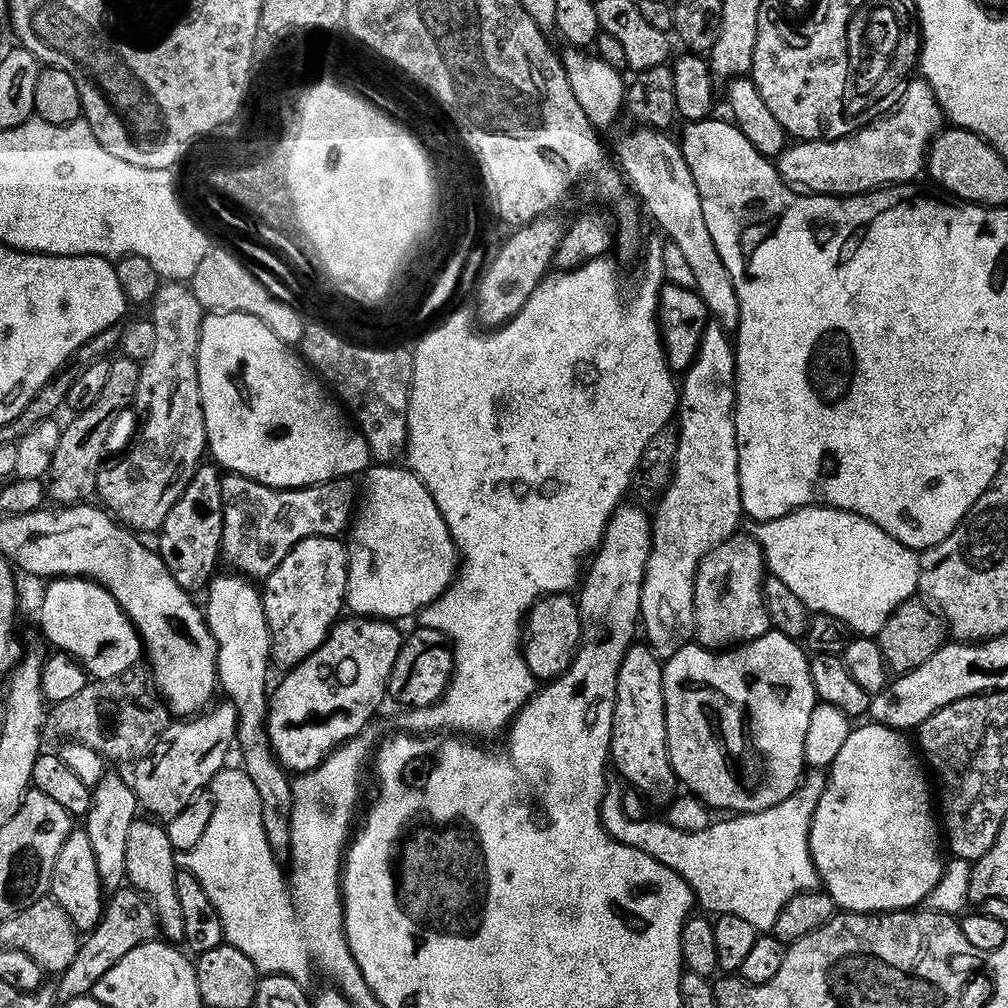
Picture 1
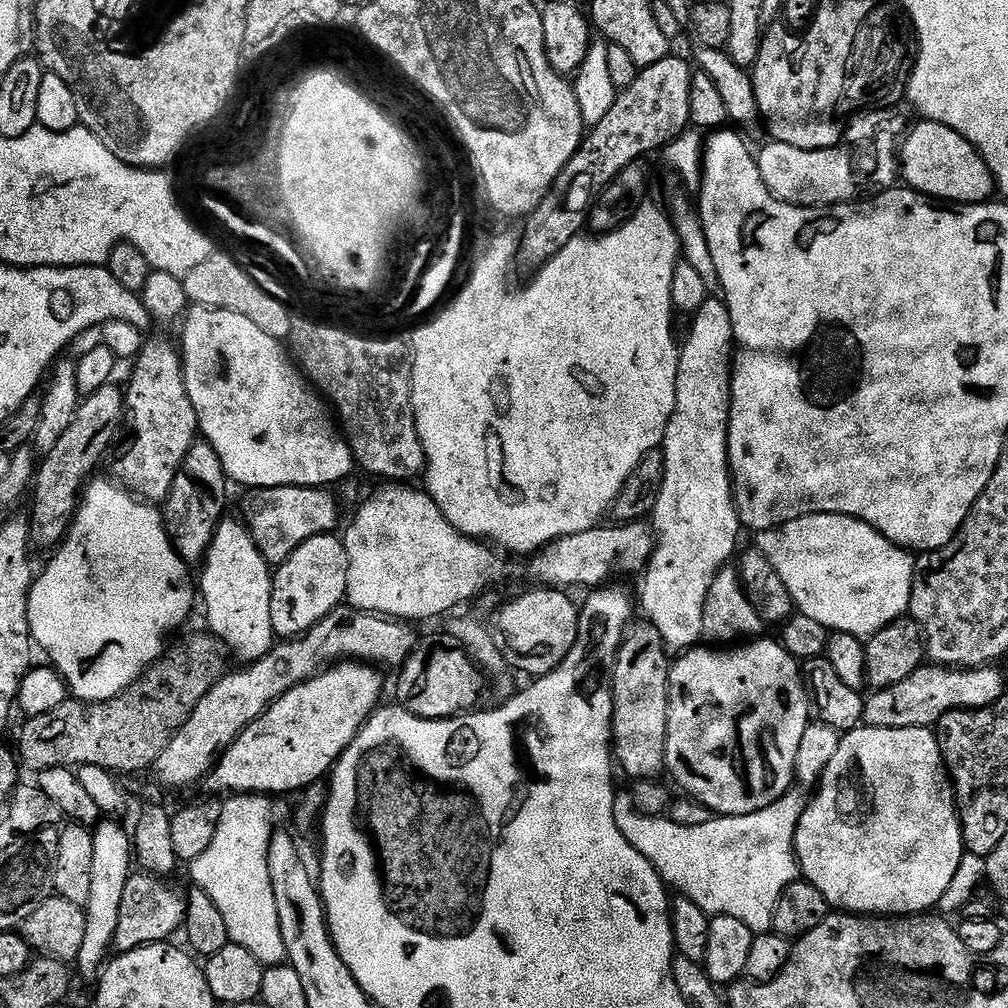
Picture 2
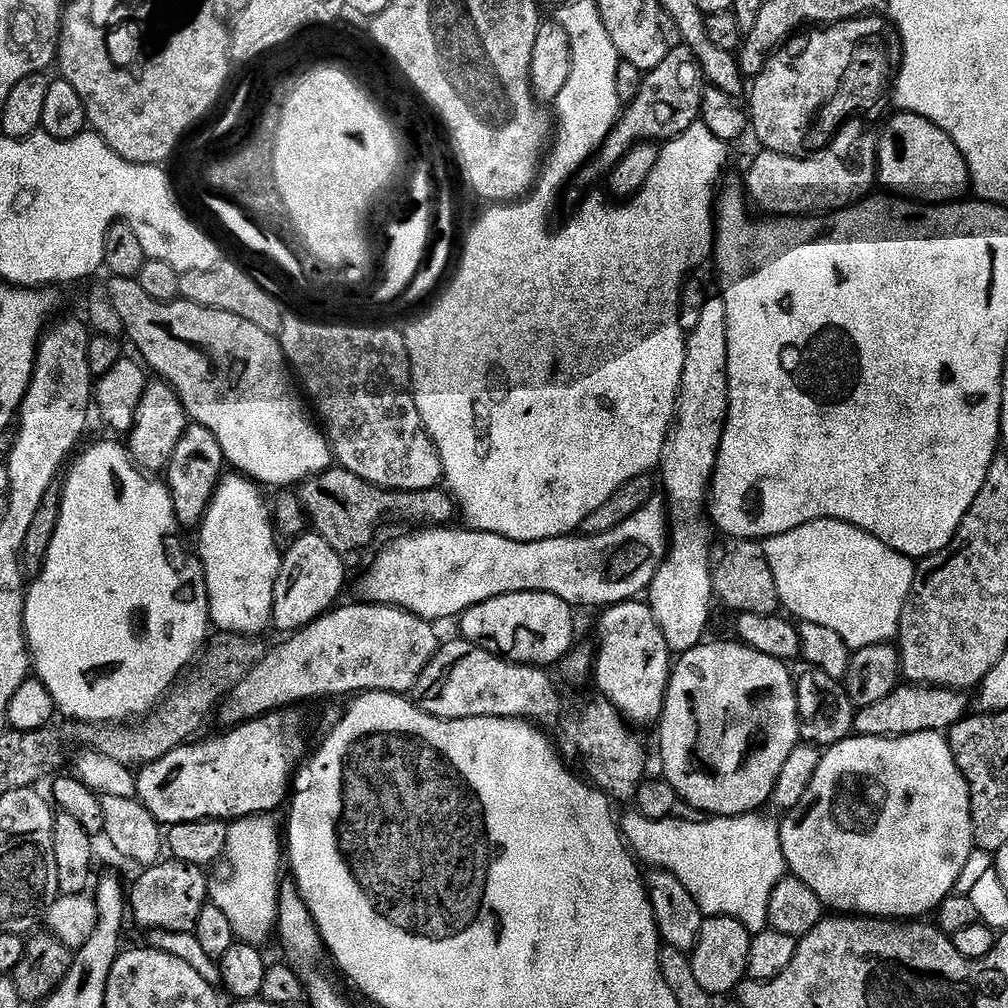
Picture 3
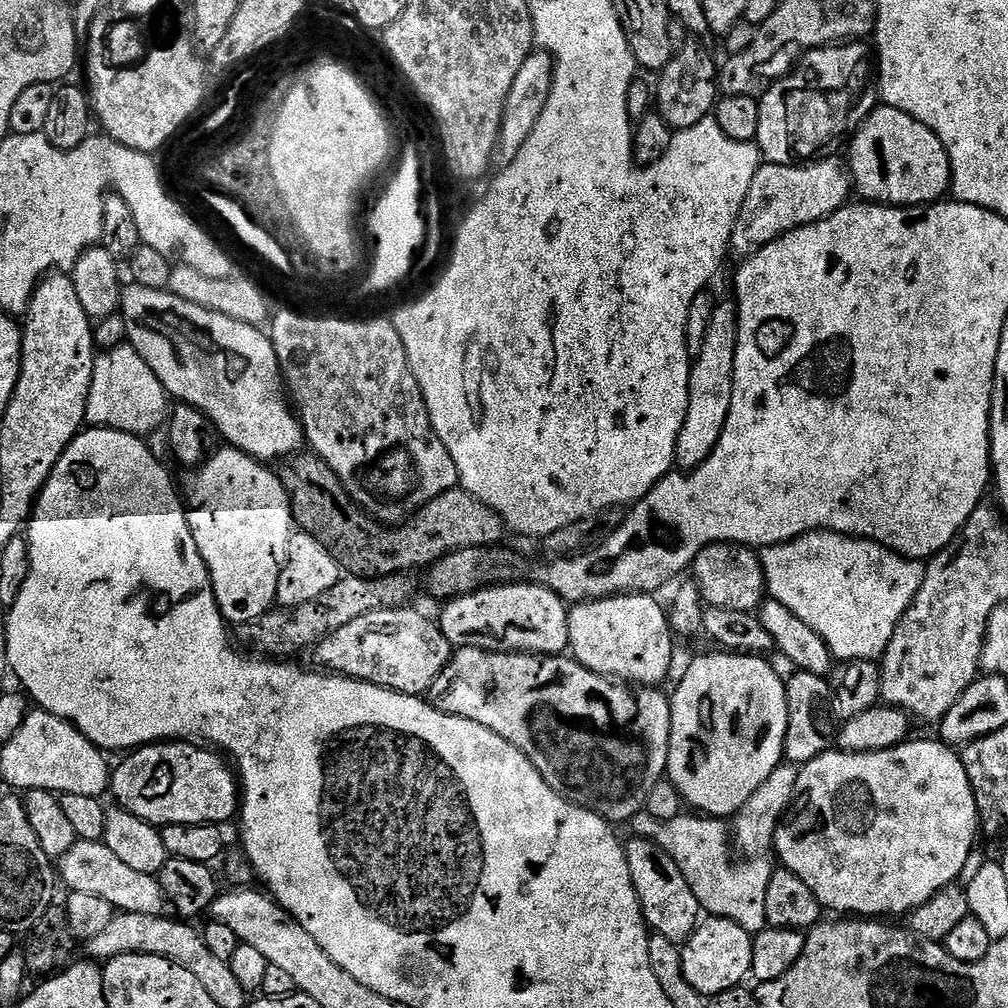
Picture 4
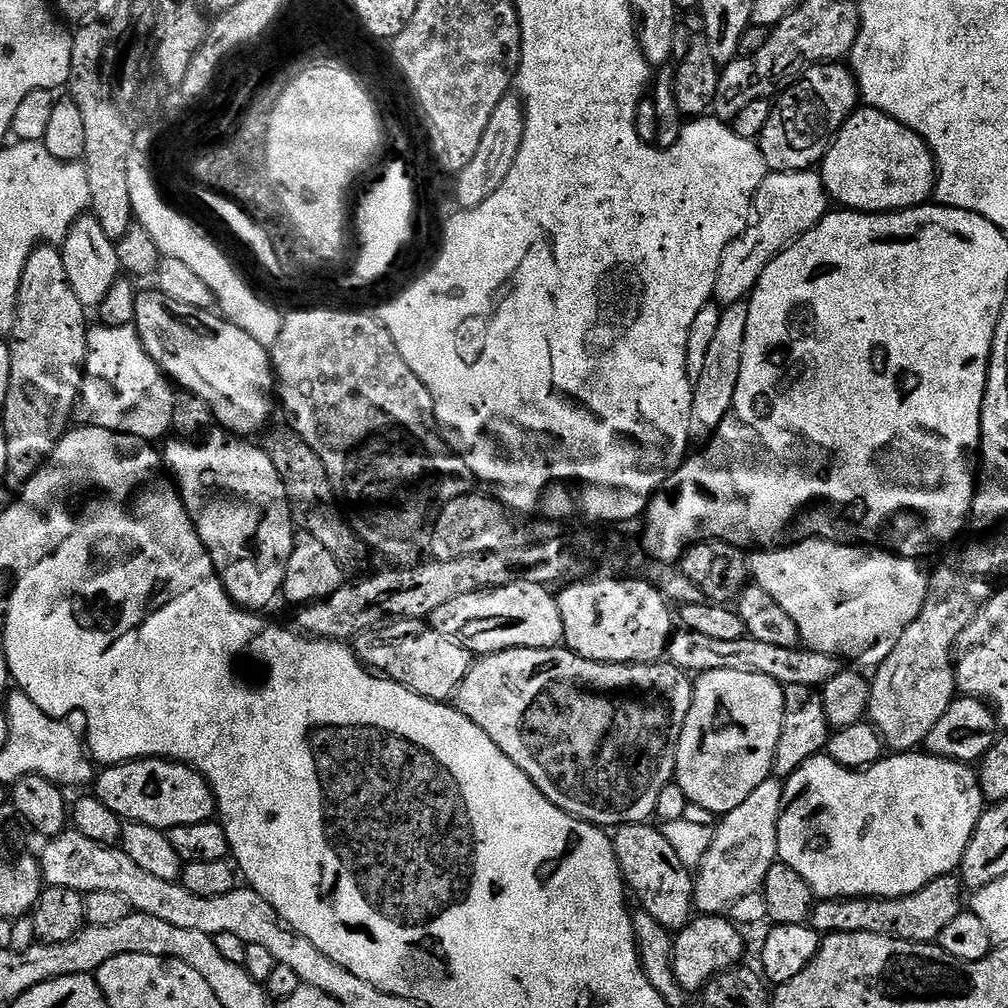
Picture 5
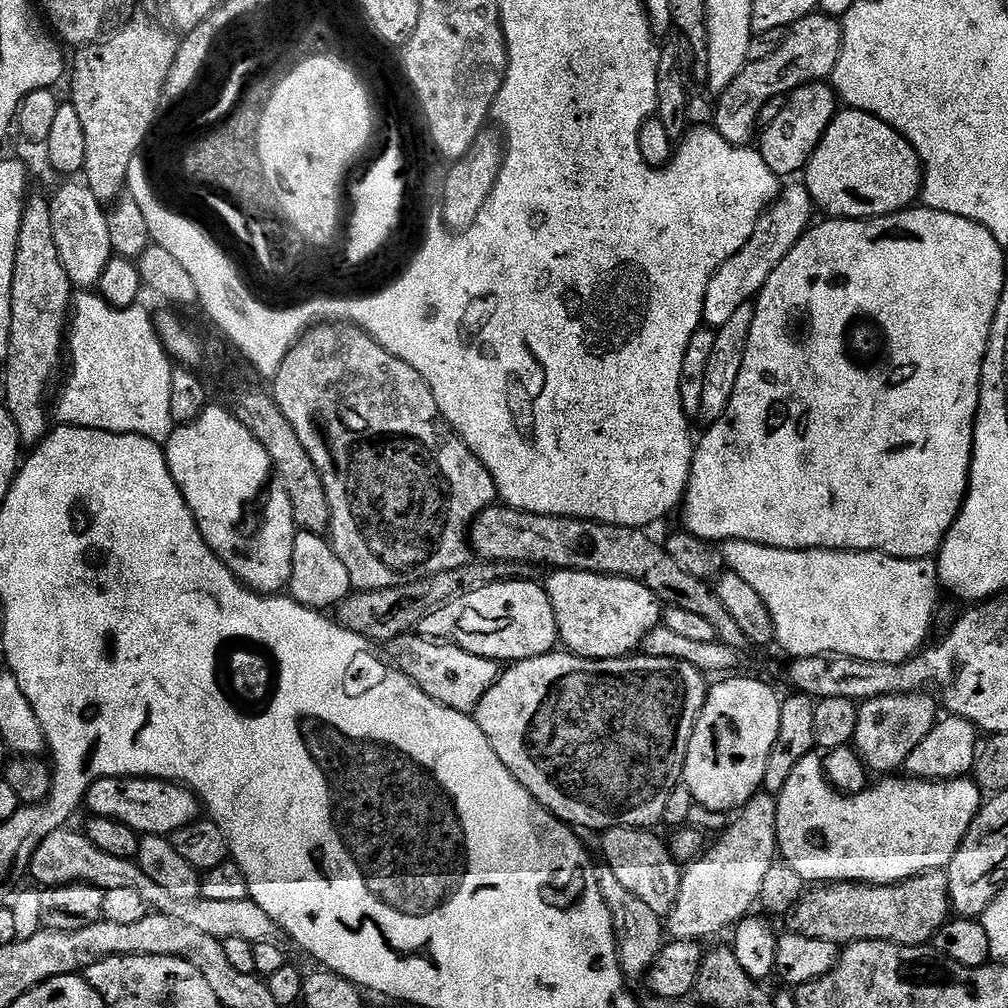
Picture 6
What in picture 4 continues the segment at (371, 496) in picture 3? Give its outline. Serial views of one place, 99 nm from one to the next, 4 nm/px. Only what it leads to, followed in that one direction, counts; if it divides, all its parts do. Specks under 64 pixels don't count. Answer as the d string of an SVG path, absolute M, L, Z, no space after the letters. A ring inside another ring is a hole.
M293 454L279 465L278 475L286 494L290 498L292 507L292 518L295 527L301 532L310 534L310 538L318 538L326 550L340 564L341 569L347 575L361 576L363 580L377 580L383 576L394 576L397 574L408 574L411 568L427 569L429 566L441 560L444 556L449 556L451 552L466 550L467 548L491 549L506 533L504 519L501 518L490 506L486 506L474 494L470 494L462 487L454 487L438 494L423 508L415 513L416 516L409 524L404 524L401 528L396 528L393 532L387 532L380 524L375 524L371 520L369 513L361 508L338 478L334 470L330 470L328 463L315 454Z

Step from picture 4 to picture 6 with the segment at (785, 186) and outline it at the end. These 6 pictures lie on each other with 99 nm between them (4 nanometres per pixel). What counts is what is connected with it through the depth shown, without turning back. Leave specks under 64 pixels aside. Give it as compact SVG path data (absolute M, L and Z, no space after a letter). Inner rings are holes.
M792 182L785 192L781 191L776 200L768 207L764 217L758 222L750 242L734 254L717 272L712 273L710 282L704 289L704 319L707 327L715 330L726 326L726 321L738 310L738 306L751 304L760 295L762 286L766 286L766 278L774 274L778 262L790 254L790 250L803 238L813 223L814 205L808 189L803 183Z

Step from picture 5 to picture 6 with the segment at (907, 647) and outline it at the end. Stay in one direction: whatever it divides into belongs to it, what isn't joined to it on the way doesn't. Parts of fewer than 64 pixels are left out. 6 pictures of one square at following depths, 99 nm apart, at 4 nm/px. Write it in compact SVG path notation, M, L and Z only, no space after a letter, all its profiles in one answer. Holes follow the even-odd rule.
M923 691L903 692L897 696L865 700L859 705L854 747L869 773L892 774L895 768L903 769L906 758L910 758L910 750L914 750L914 746L918 746L918 742L930 734L938 719L937 701L924 695Z

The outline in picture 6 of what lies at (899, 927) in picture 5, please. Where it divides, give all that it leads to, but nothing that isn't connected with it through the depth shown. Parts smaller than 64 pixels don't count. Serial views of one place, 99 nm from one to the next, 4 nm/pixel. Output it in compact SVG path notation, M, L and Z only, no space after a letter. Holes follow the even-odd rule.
M931 868L928 872L920 872L912 876L909 880L899 880L897 884L858 884L855 882L824 882L819 886L812 886L805 891L803 898L798 901L793 911L789 912L786 917L787 931L797 932L806 938L822 938L822 942L830 942L837 946L847 946L854 942L863 940L877 940L878 942L890 942L891 944L901 944L907 948L923 948L931 945L935 941L938 930L948 923L950 913L952 912L952 899L950 898L950 882L948 881L947 871L939 868Z

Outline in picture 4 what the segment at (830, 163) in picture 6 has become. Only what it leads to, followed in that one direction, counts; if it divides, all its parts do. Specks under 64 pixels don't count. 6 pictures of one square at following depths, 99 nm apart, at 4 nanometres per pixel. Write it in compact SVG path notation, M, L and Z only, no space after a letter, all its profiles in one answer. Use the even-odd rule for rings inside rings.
M877 106L855 132L846 168L855 191L860 191L865 201L889 206L927 206L949 195L952 171L946 146L918 118L897 108Z

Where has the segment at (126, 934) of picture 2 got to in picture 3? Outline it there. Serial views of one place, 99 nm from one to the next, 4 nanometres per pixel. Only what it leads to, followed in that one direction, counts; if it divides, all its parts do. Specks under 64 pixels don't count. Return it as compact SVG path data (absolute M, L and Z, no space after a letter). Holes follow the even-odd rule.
M161 859L160 863L143 869L144 872L130 884L130 916L143 930L161 932L195 932L202 906L209 903L209 873L190 862Z

